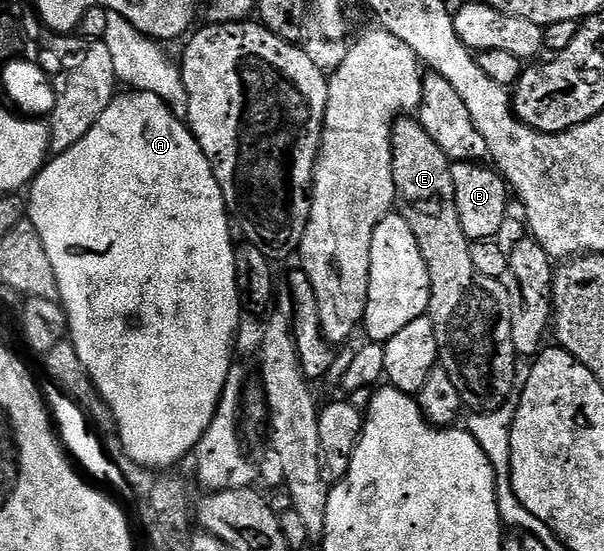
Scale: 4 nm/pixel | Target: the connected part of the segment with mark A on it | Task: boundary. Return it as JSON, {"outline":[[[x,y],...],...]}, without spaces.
{"outline":[[[140,90],[124,93],[119,93],[108,104],[108,108],[104,108],[104,116],[92,124],[88,136],[84,136],[80,144],[72,144],[68,152],[53,155],[39,170],[28,187],[28,221],[36,228],[36,232],[40,232],[44,252],[48,252],[48,260],[52,260],[58,298],[66,294],[66,306],[70,306],[70,319],[66,322],[68,339],[75,346],[98,394],[110,409],[120,447],[136,465],[146,470],[166,472],[176,467],[174,465],[185,454],[186,457],[193,455],[204,432],[212,424],[226,387],[228,372],[235,361],[234,337],[238,334],[238,321],[244,317],[244,311],[242,301],[238,298],[238,273],[234,259],[236,242],[230,239],[232,218],[220,192],[220,184],[216,184],[208,156],[204,156],[189,125],[177,119],[169,105],[159,96],[153,95],[151,91]]]}

